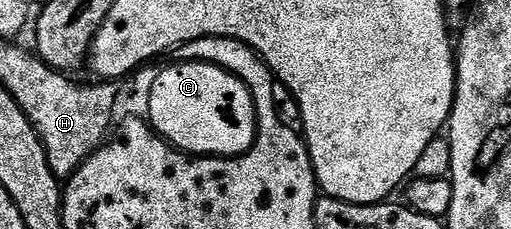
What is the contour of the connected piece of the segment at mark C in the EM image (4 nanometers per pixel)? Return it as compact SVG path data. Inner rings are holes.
M184 61L182 67L169 69L157 81L157 85L153 89L153 119L155 119L157 127L169 135L171 141L185 143L185 141L181 141L181 137L185 137L185 133L175 127L179 127L177 125L179 119L187 119L187 113L185 113L187 109L207 111L207 113L197 113L197 117L205 117L207 123L209 123L209 118L206 115L215 115L217 119L213 119L213 121L220 122L225 121L229 116L233 125L227 131L233 131L233 133L229 133L229 135L233 135L233 151L246 153L252 147L254 138L257 137L257 114L252 110L252 98L249 88L237 78L236 74L228 73L215 64Z

